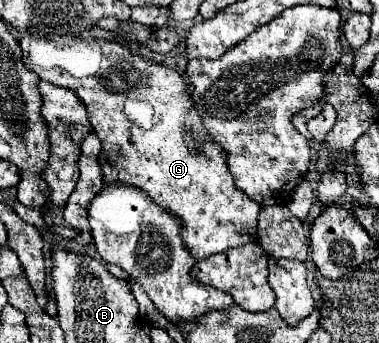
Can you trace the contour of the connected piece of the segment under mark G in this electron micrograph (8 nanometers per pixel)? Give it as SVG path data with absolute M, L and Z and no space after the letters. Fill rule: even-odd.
M26 34L20 38L20 46L24 64L36 72L40 80L72 90L86 106L92 132L102 142L98 164L104 174L104 184L122 182L136 186L146 192L154 204L172 212L180 220L180 236L184 246L196 262L256 240L256 218L260 206L234 186L232 174L228 172L226 154L220 146L208 140L208 132L204 132L200 116L192 108L186 84L176 70L150 62L138 54L132 54L126 46L106 40L80 40L70 36L42 38Z

